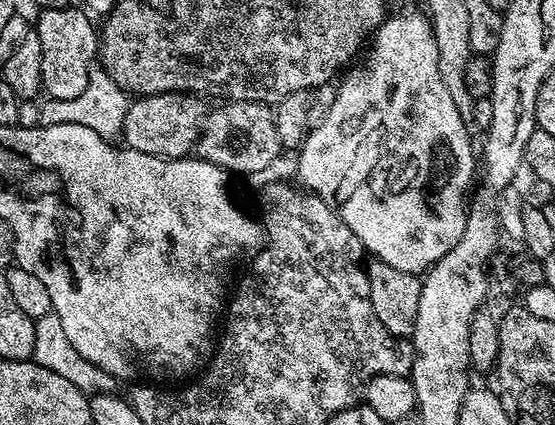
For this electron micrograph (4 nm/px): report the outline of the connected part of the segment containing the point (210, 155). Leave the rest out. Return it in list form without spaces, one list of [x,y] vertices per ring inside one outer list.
[[[226,101],[218,106],[221,106],[218,110],[208,111],[196,153],[230,175],[257,174],[267,169],[276,160],[277,153],[283,150],[274,111],[263,102]]]

